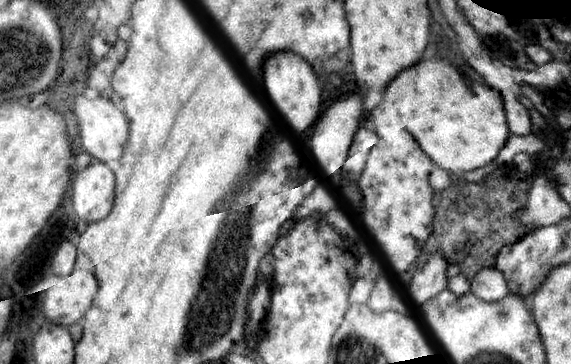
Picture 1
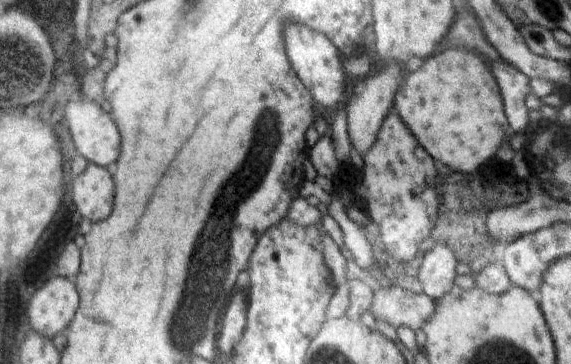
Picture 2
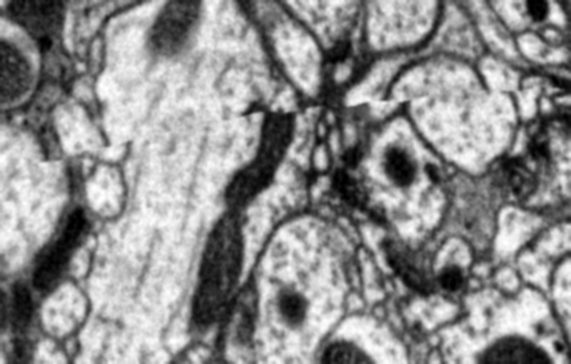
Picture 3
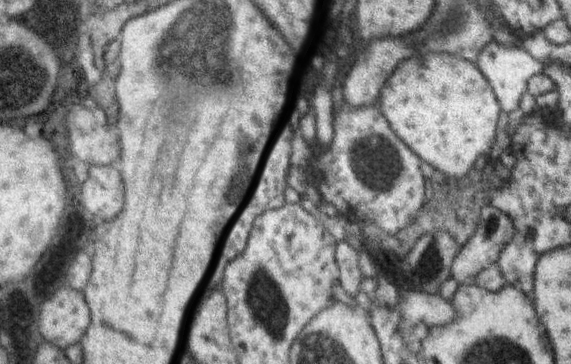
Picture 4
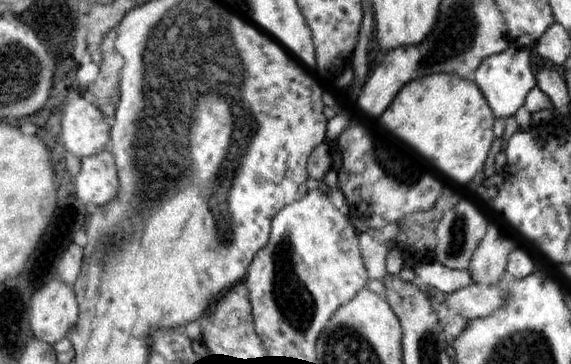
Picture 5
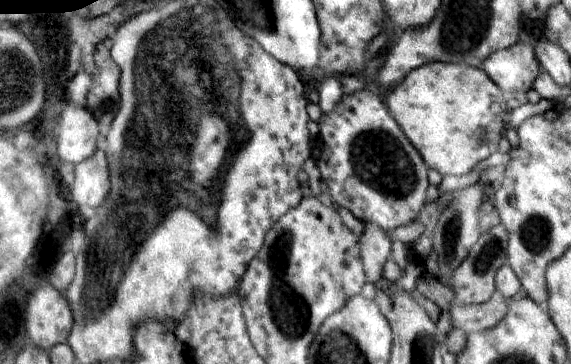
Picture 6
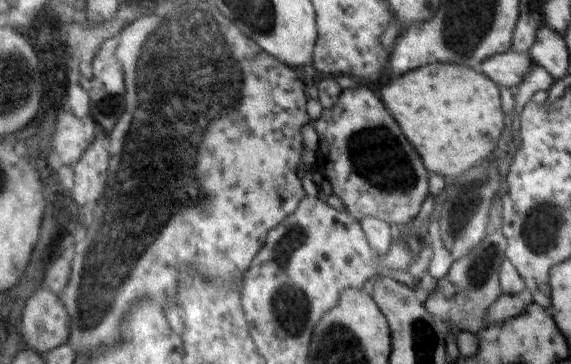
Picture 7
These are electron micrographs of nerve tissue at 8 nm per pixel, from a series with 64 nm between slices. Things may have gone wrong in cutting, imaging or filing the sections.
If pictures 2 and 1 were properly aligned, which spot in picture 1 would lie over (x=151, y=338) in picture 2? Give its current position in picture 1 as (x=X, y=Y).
(x=170, y=327)

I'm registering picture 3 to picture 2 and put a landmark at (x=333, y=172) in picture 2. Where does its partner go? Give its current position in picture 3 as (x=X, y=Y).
(x=344, y=171)

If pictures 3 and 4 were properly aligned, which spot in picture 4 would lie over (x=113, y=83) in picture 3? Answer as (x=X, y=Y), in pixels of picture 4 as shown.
(x=133, y=85)

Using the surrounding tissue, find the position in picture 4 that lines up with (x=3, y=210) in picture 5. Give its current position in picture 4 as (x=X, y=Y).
(x=8, y=218)

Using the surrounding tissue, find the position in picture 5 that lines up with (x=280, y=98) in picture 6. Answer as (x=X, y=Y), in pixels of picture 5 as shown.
(x=291, y=83)

